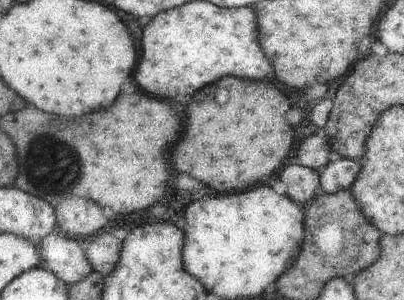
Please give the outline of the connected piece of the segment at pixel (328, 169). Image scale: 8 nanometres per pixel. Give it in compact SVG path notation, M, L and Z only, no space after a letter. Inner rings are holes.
M332 158L319 170L316 195L332 194L349 189L360 167L361 163L356 158Z

